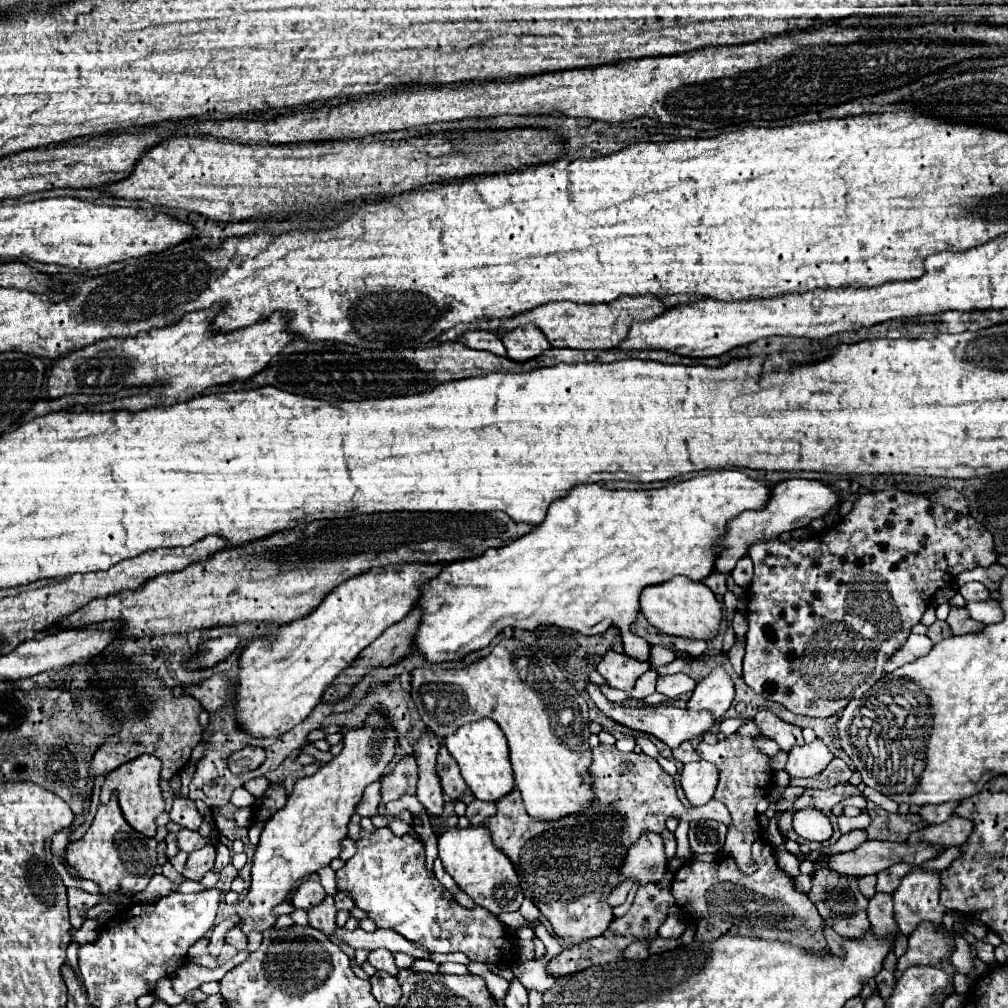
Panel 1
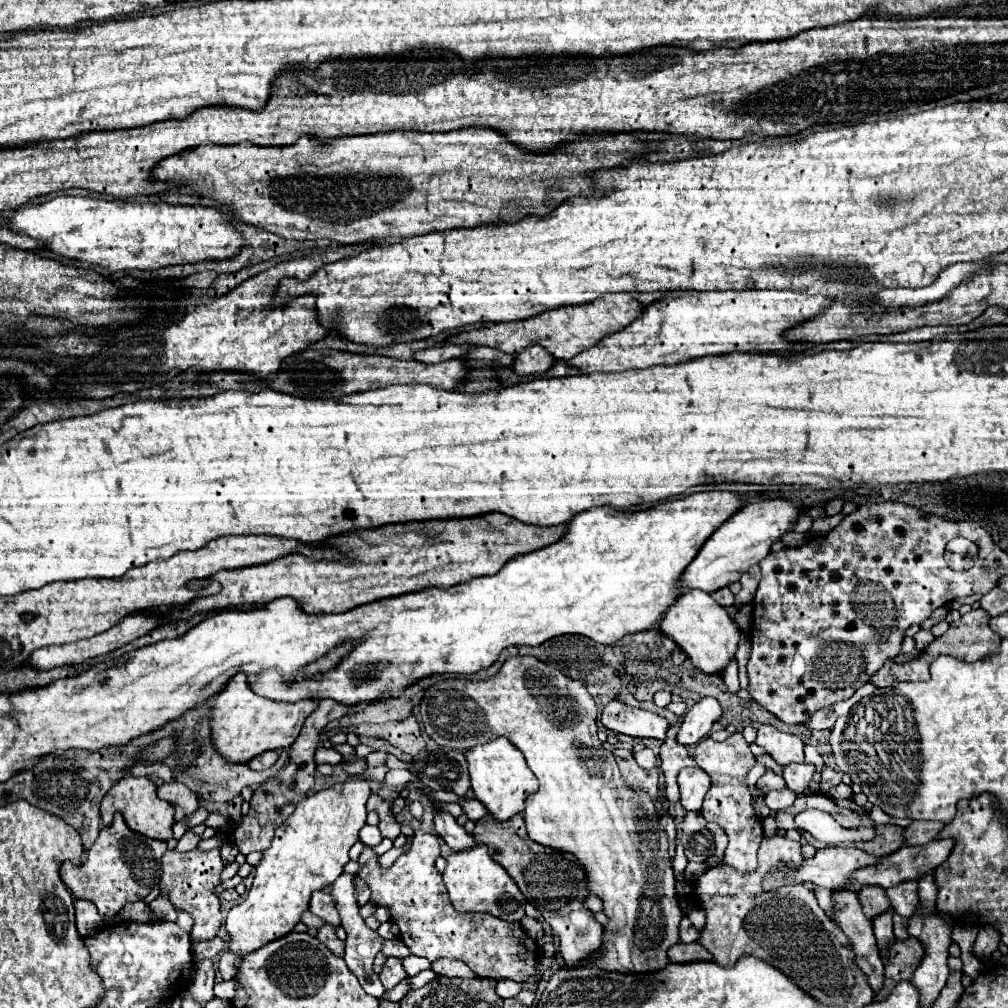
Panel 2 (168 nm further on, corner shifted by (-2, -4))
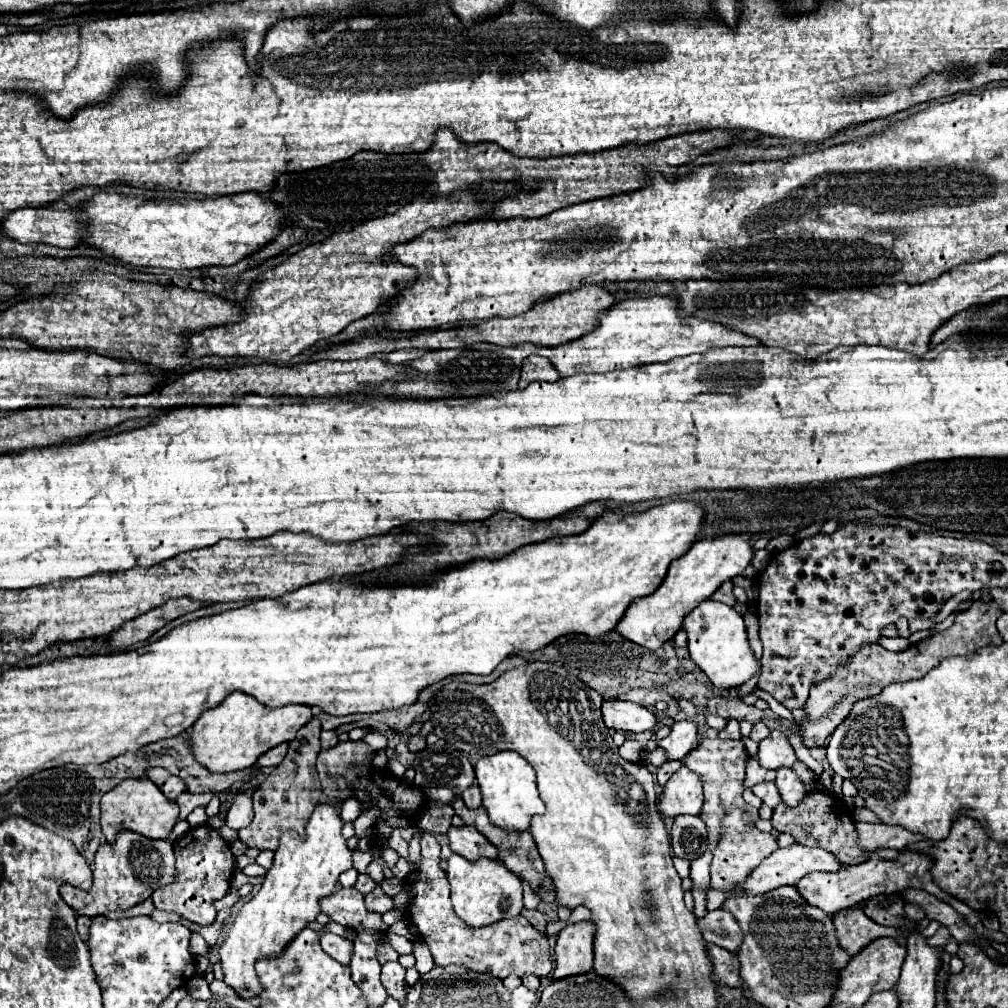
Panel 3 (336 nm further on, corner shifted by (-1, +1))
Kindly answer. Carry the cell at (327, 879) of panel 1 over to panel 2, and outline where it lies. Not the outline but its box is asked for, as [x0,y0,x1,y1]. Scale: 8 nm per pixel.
[331,873,385,997]

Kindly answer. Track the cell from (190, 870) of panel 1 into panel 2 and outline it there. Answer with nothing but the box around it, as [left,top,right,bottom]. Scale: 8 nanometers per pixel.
[159,849,225,939]

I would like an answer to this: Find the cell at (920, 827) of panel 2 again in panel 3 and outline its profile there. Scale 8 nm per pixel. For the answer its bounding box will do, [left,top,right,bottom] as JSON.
[856,822,924,850]

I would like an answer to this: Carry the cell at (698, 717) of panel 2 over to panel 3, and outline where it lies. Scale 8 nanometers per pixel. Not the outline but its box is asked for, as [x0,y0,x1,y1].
[658,720,698,760]

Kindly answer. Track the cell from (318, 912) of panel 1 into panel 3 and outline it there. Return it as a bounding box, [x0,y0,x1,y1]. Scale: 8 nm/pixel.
[320,934,352,964]

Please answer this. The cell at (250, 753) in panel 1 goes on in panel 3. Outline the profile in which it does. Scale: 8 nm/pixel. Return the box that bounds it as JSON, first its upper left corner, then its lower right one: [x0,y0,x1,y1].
[256,744,288,768]

